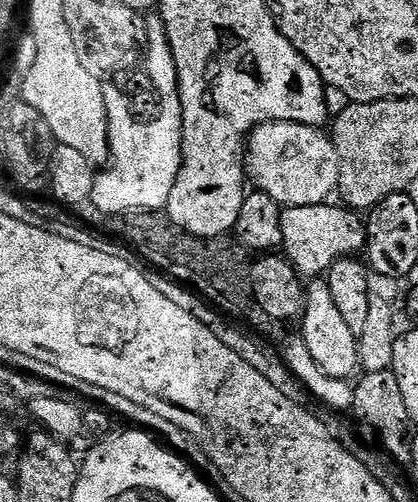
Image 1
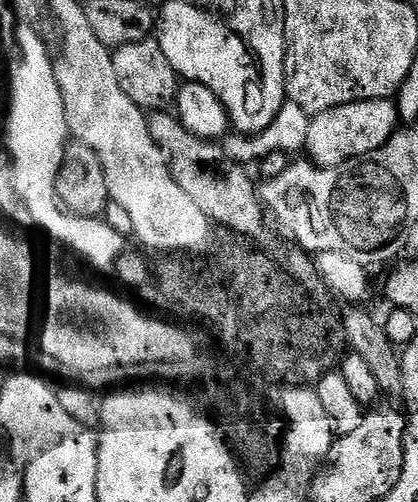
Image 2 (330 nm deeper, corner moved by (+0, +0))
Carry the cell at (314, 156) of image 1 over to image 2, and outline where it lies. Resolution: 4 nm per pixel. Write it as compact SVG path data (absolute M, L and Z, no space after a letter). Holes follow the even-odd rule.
M391 99L359 100L353 104L343 104L312 116L310 134L304 143L306 156L322 168L336 168L347 160L355 160L358 156L378 150L397 128L396 105Z

